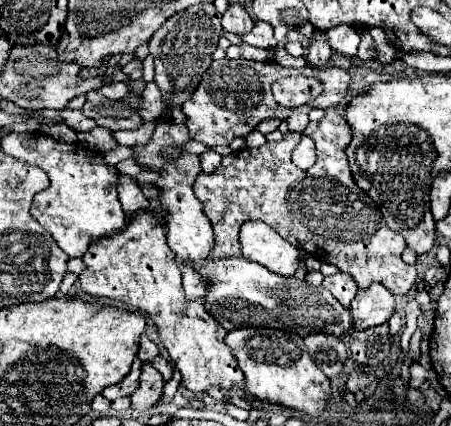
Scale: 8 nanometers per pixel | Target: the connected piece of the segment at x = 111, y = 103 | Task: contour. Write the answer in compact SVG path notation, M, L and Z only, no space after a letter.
M96 90L86 94L86 106L82 112L98 122L98 126L104 126L112 132L116 130L136 130L144 124L144 118L140 116L142 96L128 94L122 100L108 100Z

